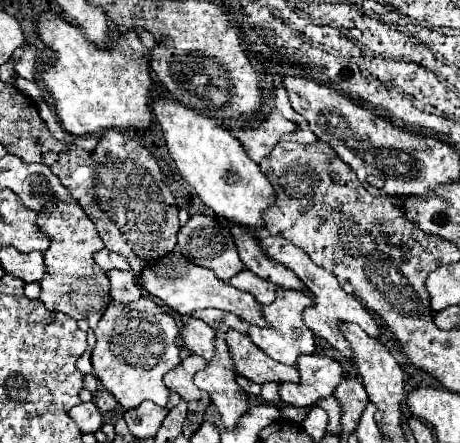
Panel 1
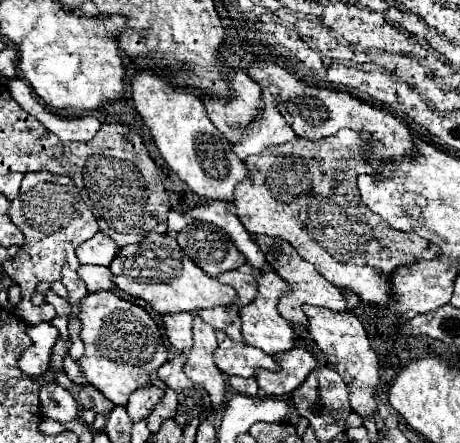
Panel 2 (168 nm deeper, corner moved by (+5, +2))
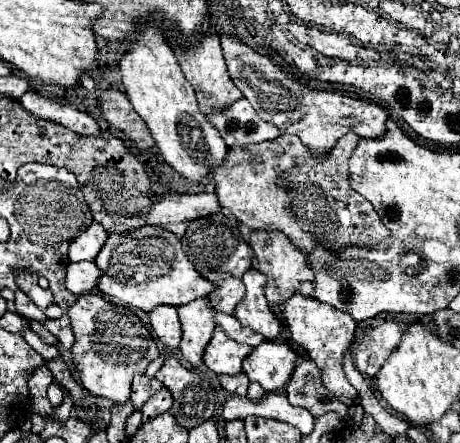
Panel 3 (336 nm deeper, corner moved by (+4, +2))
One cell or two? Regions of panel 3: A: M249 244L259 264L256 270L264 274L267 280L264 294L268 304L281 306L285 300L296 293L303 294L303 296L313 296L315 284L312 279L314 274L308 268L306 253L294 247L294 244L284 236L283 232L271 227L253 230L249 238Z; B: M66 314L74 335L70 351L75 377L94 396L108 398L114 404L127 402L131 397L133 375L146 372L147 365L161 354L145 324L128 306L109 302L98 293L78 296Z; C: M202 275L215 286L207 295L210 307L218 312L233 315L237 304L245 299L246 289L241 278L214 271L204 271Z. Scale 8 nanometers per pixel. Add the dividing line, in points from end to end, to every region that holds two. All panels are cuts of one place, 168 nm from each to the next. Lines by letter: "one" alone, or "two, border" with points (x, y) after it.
A: one
B: one
C: one

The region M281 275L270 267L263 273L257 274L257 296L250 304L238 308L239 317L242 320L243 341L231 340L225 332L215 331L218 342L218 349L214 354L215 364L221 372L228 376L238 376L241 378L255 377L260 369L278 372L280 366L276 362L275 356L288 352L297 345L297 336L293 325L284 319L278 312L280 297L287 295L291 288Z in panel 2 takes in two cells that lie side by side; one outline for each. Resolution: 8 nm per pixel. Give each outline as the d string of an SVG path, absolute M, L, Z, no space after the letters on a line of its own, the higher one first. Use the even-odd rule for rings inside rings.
M272 267L265 269L263 273L257 274L256 298L250 304L238 308L239 317L242 320L241 331L245 344L259 348L263 352L267 352L269 356L274 357L296 347L297 336L293 325L284 319L277 309L280 297L291 291L289 287L285 279L277 274Z
M215 331L218 349L214 354L215 364L228 376L241 378L255 377L260 369L278 372L280 366L274 356L269 356L259 348L249 346L243 341L231 340L225 332Z

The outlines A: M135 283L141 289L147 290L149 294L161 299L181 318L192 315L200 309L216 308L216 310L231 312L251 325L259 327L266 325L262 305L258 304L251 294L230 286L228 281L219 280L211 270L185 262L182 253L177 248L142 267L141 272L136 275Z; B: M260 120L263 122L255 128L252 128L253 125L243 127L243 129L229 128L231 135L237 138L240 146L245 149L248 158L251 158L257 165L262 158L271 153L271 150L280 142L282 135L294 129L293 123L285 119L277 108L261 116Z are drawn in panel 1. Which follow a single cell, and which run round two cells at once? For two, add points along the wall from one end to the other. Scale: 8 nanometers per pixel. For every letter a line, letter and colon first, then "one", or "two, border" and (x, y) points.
A: one
B: one

